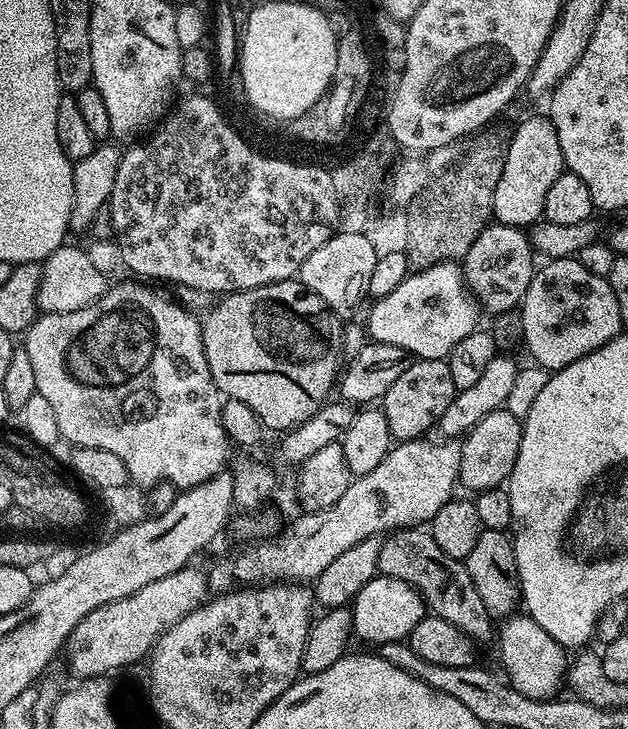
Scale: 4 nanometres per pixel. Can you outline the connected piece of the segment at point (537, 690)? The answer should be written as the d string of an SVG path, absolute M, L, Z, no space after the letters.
M513 614L503 621L504 624L498 628L498 642L500 638L500 660L504 663L503 675L518 694L526 694L526 698L535 700L551 700L557 695L560 687L565 687L566 677L569 675L570 656L564 645L560 644L538 622L534 622L527 614Z

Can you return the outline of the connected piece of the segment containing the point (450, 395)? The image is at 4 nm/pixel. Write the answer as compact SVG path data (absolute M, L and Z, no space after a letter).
M413 359L408 368L402 370L402 374L398 374L394 386L390 386L390 390L386 390L382 398L382 410L386 414L393 441L403 442L427 437L427 432L431 428L433 431L442 414L446 414L446 406L450 406L457 391L447 359Z

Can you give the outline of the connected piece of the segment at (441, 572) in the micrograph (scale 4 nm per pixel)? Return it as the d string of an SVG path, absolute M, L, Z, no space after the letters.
M409 526L393 531L381 543L376 566L379 575L398 578L409 584L411 588L415 588L430 609L431 615L440 616L446 622L450 622L475 643L482 644L490 641L491 638L493 641L493 619L483 605L464 561L450 558L450 554L446 554L446 550L442 550L442 546L434 542L427 527Z

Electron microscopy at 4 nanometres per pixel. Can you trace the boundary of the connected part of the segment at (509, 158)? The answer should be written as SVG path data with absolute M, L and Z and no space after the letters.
M547 115L532 116L512 132L512 141L504 152L502 178L494 190L492 215L501 224L527 229L543 217L546 190L566 171L562 146L558 146L558 130Z

